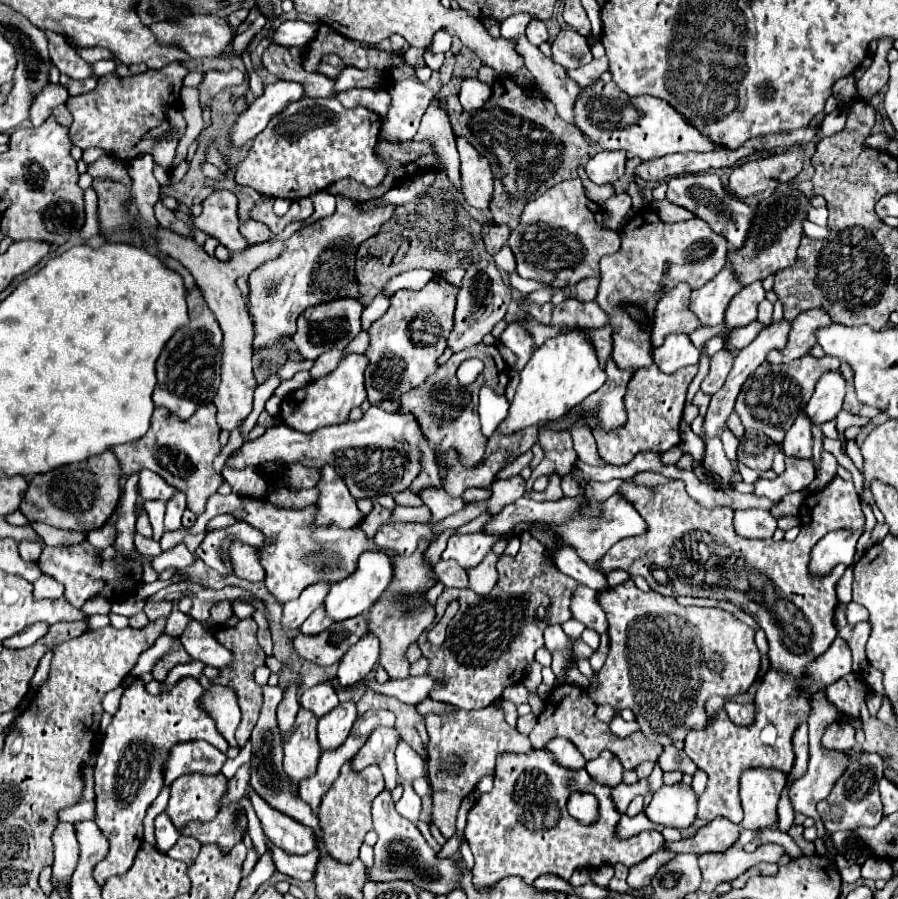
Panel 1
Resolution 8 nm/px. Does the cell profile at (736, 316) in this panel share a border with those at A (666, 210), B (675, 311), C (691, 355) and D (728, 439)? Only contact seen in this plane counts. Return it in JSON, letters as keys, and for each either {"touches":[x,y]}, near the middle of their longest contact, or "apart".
{"A":"apart","B":"apart","C":"apart","D":"apart"}

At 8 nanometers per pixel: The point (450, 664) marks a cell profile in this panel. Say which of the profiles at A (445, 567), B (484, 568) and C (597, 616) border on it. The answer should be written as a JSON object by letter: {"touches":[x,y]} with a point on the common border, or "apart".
{"A":{"touches":[456,587]},"B":{"touches":[493,585]},"C":{"touches":[572,601]}}

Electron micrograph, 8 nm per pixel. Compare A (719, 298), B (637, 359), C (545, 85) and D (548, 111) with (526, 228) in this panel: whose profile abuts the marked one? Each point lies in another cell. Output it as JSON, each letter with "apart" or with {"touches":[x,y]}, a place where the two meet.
{"A":"apart","B":{"touches":[610,254]},"C":"apart","D":{"touches":[538,196]}}

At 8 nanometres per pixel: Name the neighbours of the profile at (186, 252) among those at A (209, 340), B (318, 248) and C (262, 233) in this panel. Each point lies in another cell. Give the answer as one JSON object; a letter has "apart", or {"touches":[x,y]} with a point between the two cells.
{"A":{"touches":[221,341]},"B":{"touches":[253,324]},"C":{"touches":[258,242]}}

